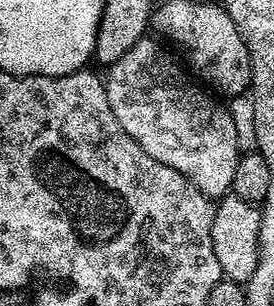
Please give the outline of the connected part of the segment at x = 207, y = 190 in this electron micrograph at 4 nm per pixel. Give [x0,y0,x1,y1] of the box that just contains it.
[105,36,240,199]

